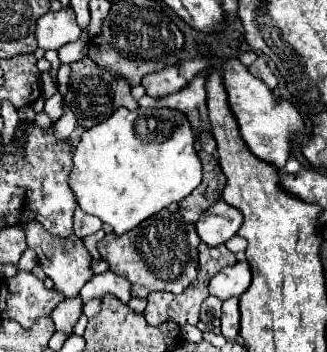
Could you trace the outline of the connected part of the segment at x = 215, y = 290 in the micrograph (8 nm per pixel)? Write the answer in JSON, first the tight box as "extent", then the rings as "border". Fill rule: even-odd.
{"extent":[208,262,250,300],"border":[[[238,262],[234,266],[228,266],[220,270],[208,284],[208,290],[212,296],[220,300],[228,300],[232,296],[240,296],[250,286],[250,266],[248,262]]]}

